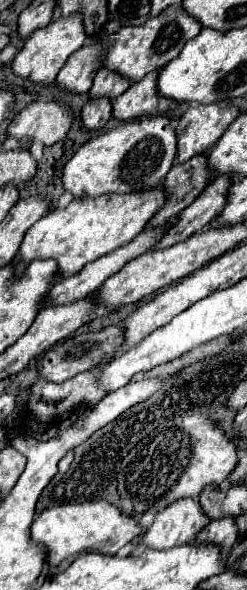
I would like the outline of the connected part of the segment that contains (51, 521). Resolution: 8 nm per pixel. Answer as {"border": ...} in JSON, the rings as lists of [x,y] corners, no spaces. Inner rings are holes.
{"border":[[[93,500],[81,504],[61,504],[47,508],[31,526],[31,538],[45,544],[49,550],[51,574],[61,574],[81,552],[103,552],[117,554],[125,544],[141,534],[141,524],[123,514],[117,506],[107,500]]]}

